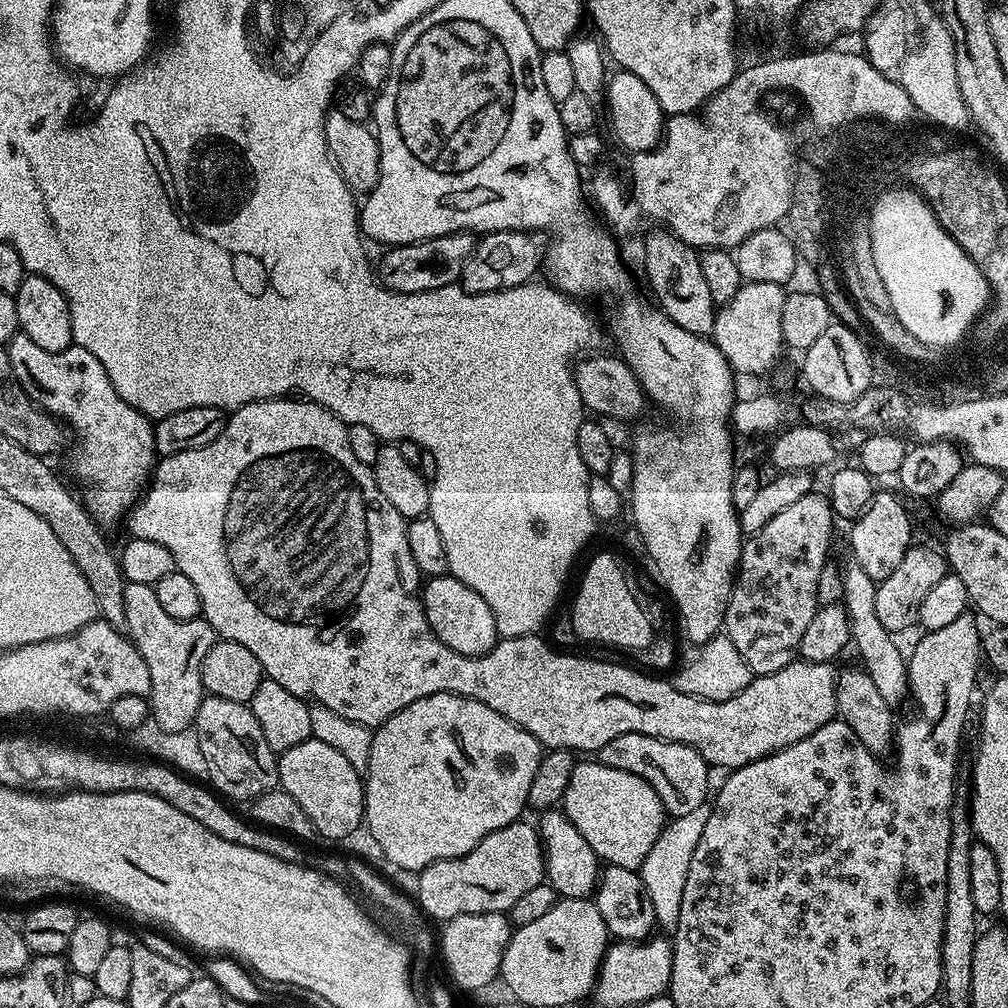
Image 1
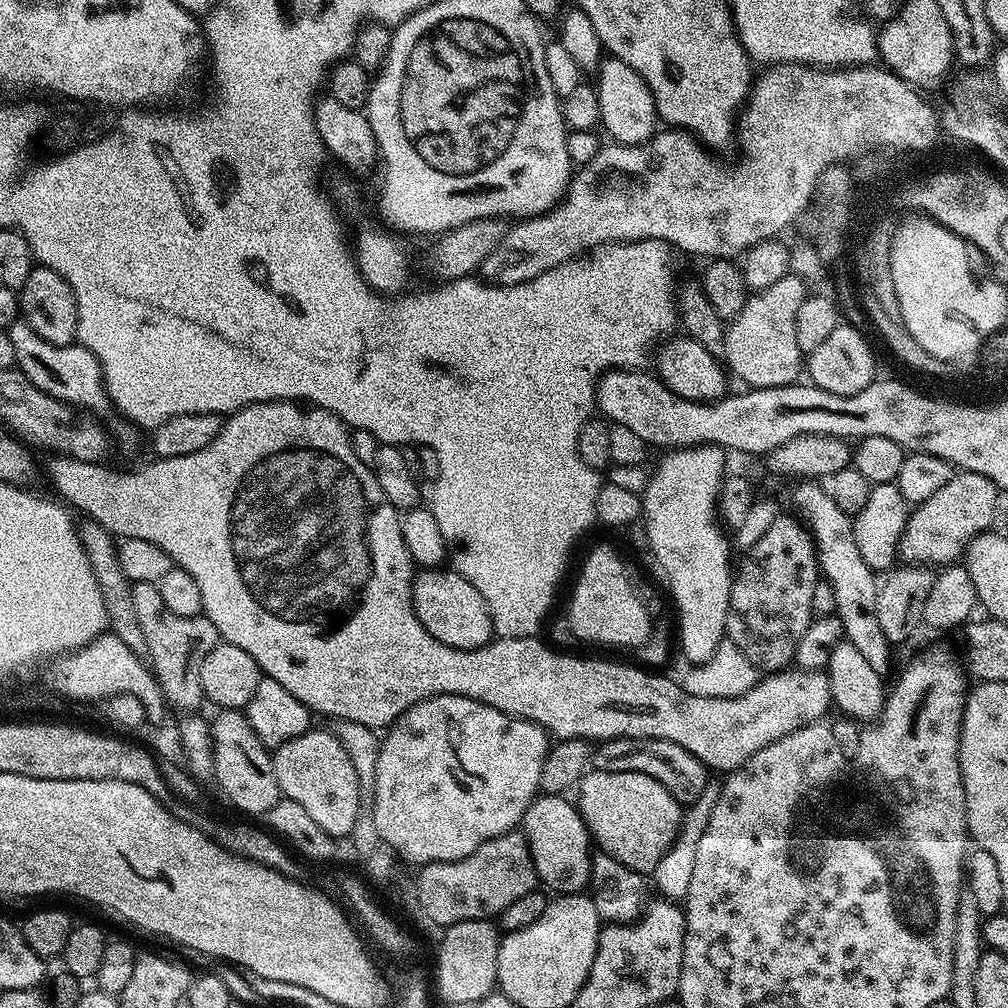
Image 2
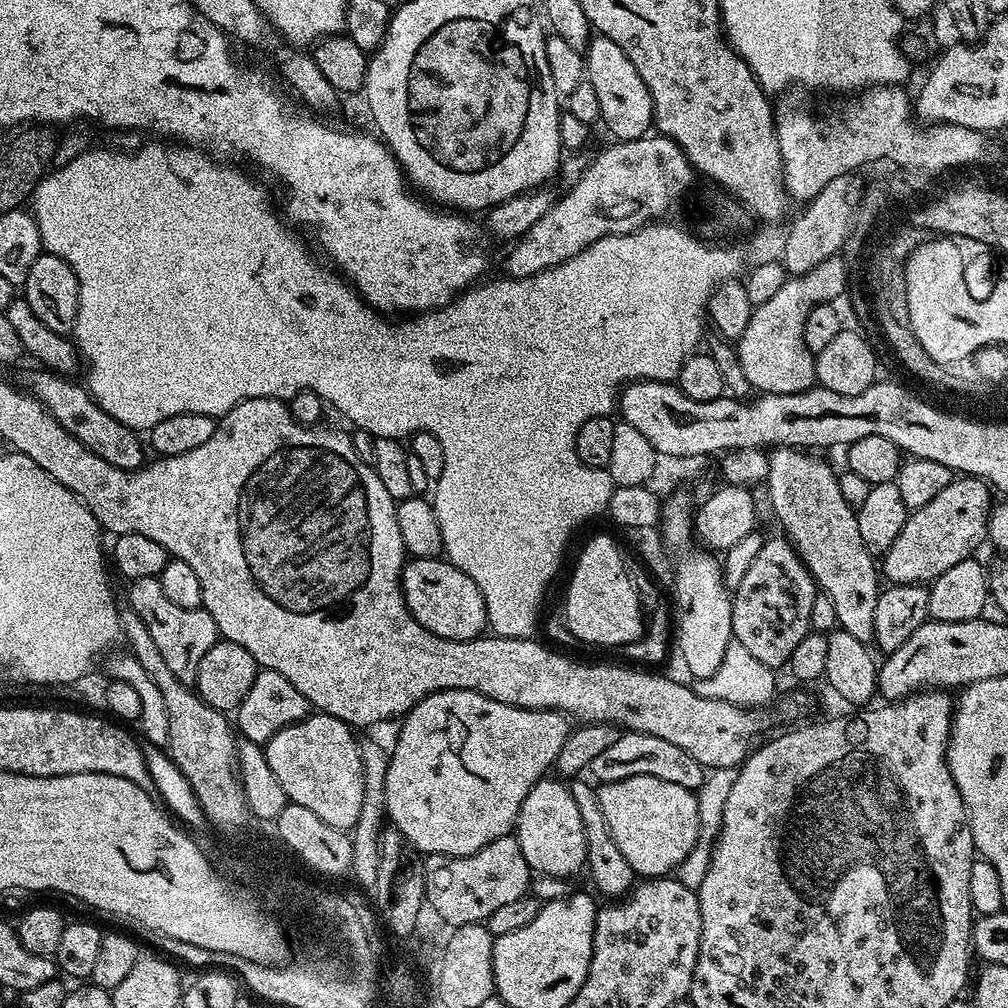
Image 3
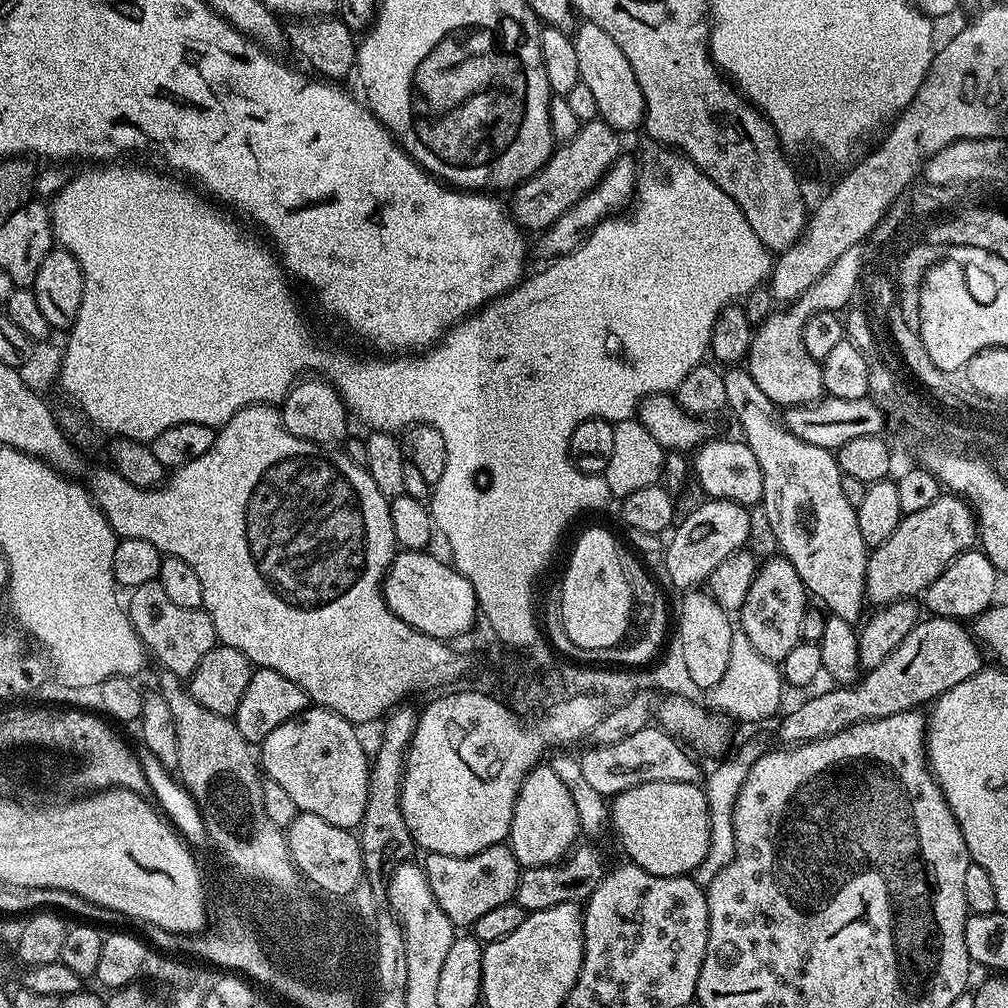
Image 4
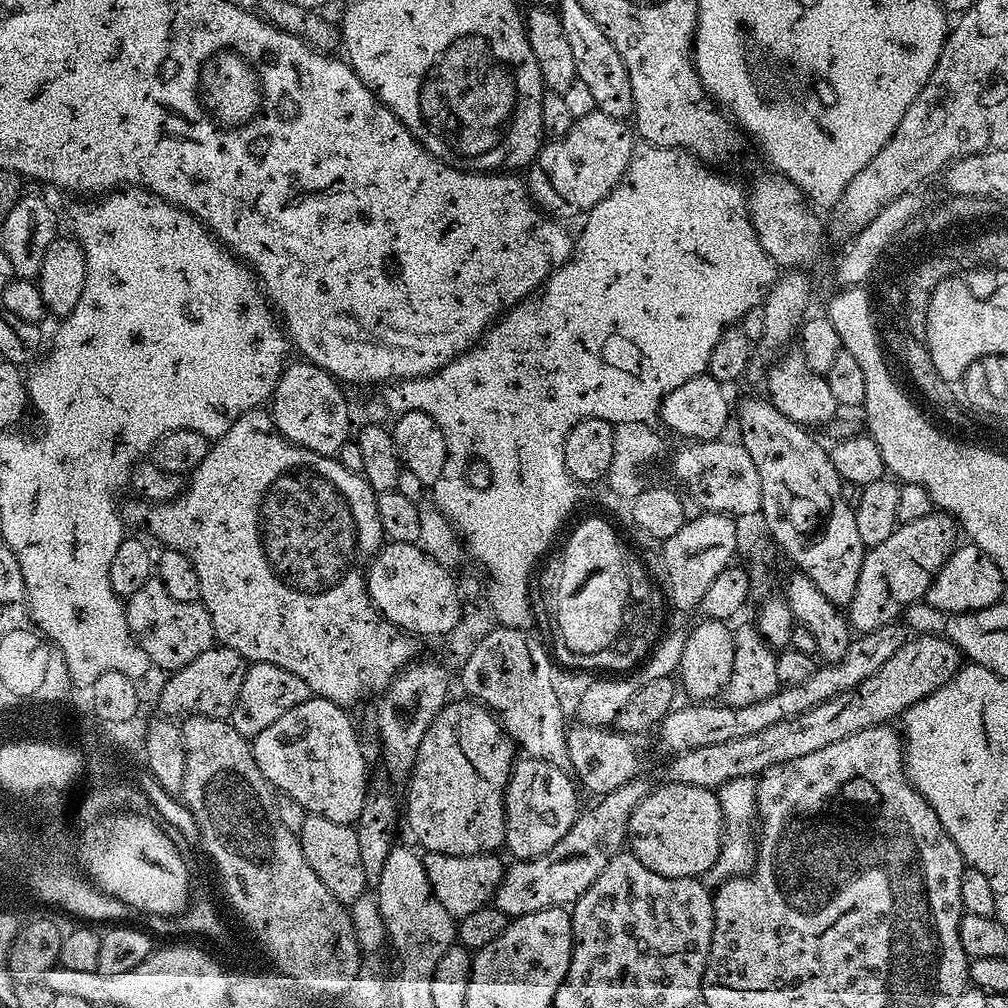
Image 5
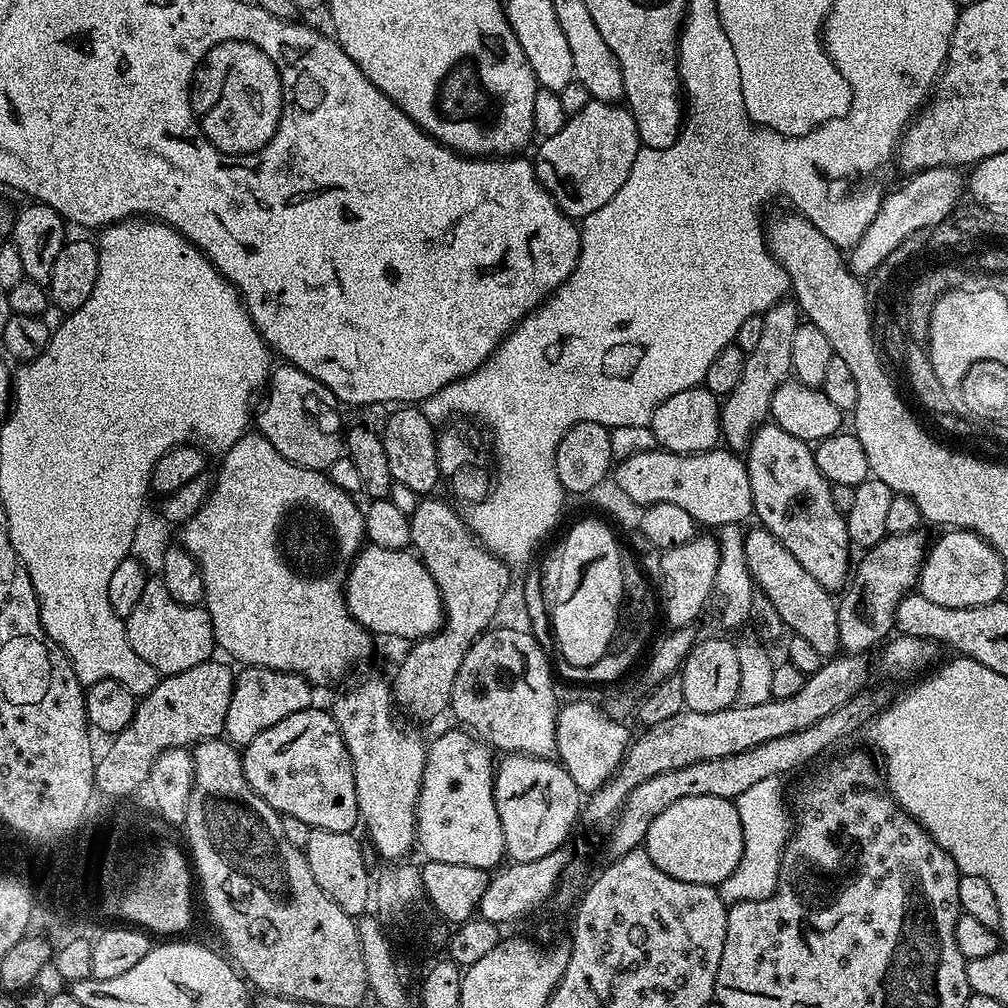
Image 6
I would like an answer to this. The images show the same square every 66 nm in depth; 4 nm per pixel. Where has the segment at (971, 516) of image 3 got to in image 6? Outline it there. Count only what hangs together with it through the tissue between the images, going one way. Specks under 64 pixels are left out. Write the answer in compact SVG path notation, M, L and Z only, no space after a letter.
M919 531L887 535L861 555L864 557L860 565L854 568L854 582L843 589L837 603L839 642L845 653L867 653L872 646L883 643L895 629L898 603L917 587L924 565L926 543L920 535Z

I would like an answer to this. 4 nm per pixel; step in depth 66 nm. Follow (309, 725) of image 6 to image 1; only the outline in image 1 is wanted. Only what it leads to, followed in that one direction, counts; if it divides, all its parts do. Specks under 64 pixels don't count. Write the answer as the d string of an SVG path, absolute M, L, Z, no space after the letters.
M311 739L298 746L290 746L290 750L279 753L278 763L280 765L279 787L288 792L290 798L298 802L298 806L302 806L306 818L310 818L313 829L319 835L321 832L326 839L339 842L346 837L346 834L355 832L361 827L364 818L364 781L361 773L356 772L345 755L325 742Z

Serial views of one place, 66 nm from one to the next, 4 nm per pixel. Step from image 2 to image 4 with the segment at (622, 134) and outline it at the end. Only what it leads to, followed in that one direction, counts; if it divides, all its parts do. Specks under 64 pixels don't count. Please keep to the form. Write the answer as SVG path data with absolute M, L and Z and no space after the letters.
M587 22L577 23L571 38L574 54L578 54L580 83L594 93L600 111L599 119L605 120L614 131L621 134L639 129L644 122L642 86L638 86L638 78L634 78L634 66L630 66L630 62L626 62L626 54L618 50L618 42L614 42L614 38L610 38L602 26Z

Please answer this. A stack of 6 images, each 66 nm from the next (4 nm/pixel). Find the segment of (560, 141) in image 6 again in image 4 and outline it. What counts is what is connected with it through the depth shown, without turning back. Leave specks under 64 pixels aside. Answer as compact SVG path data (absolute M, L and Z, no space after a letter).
M599 118L581 123L578 134L570 142L560 144L552 156L533 176L527 177L523 184L517 184L511 193L510 215L521 229L529 233L543 233L566 210L570 210L585 194L599 184L616 159L622 155L620 148L621 133L618 133Z

